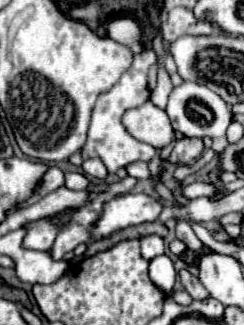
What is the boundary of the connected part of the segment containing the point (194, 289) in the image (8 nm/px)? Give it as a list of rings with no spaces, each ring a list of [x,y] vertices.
[[[183,269],[183,271],[179,273],[179,281],[181,281],[183,289],[185,289],[193,299],[197,299],[197,301],[207,301],[207,299],[209,299],[207,289],[205,289],[205,287],[199,283],[199,279],[193,277],[187,269]]]

